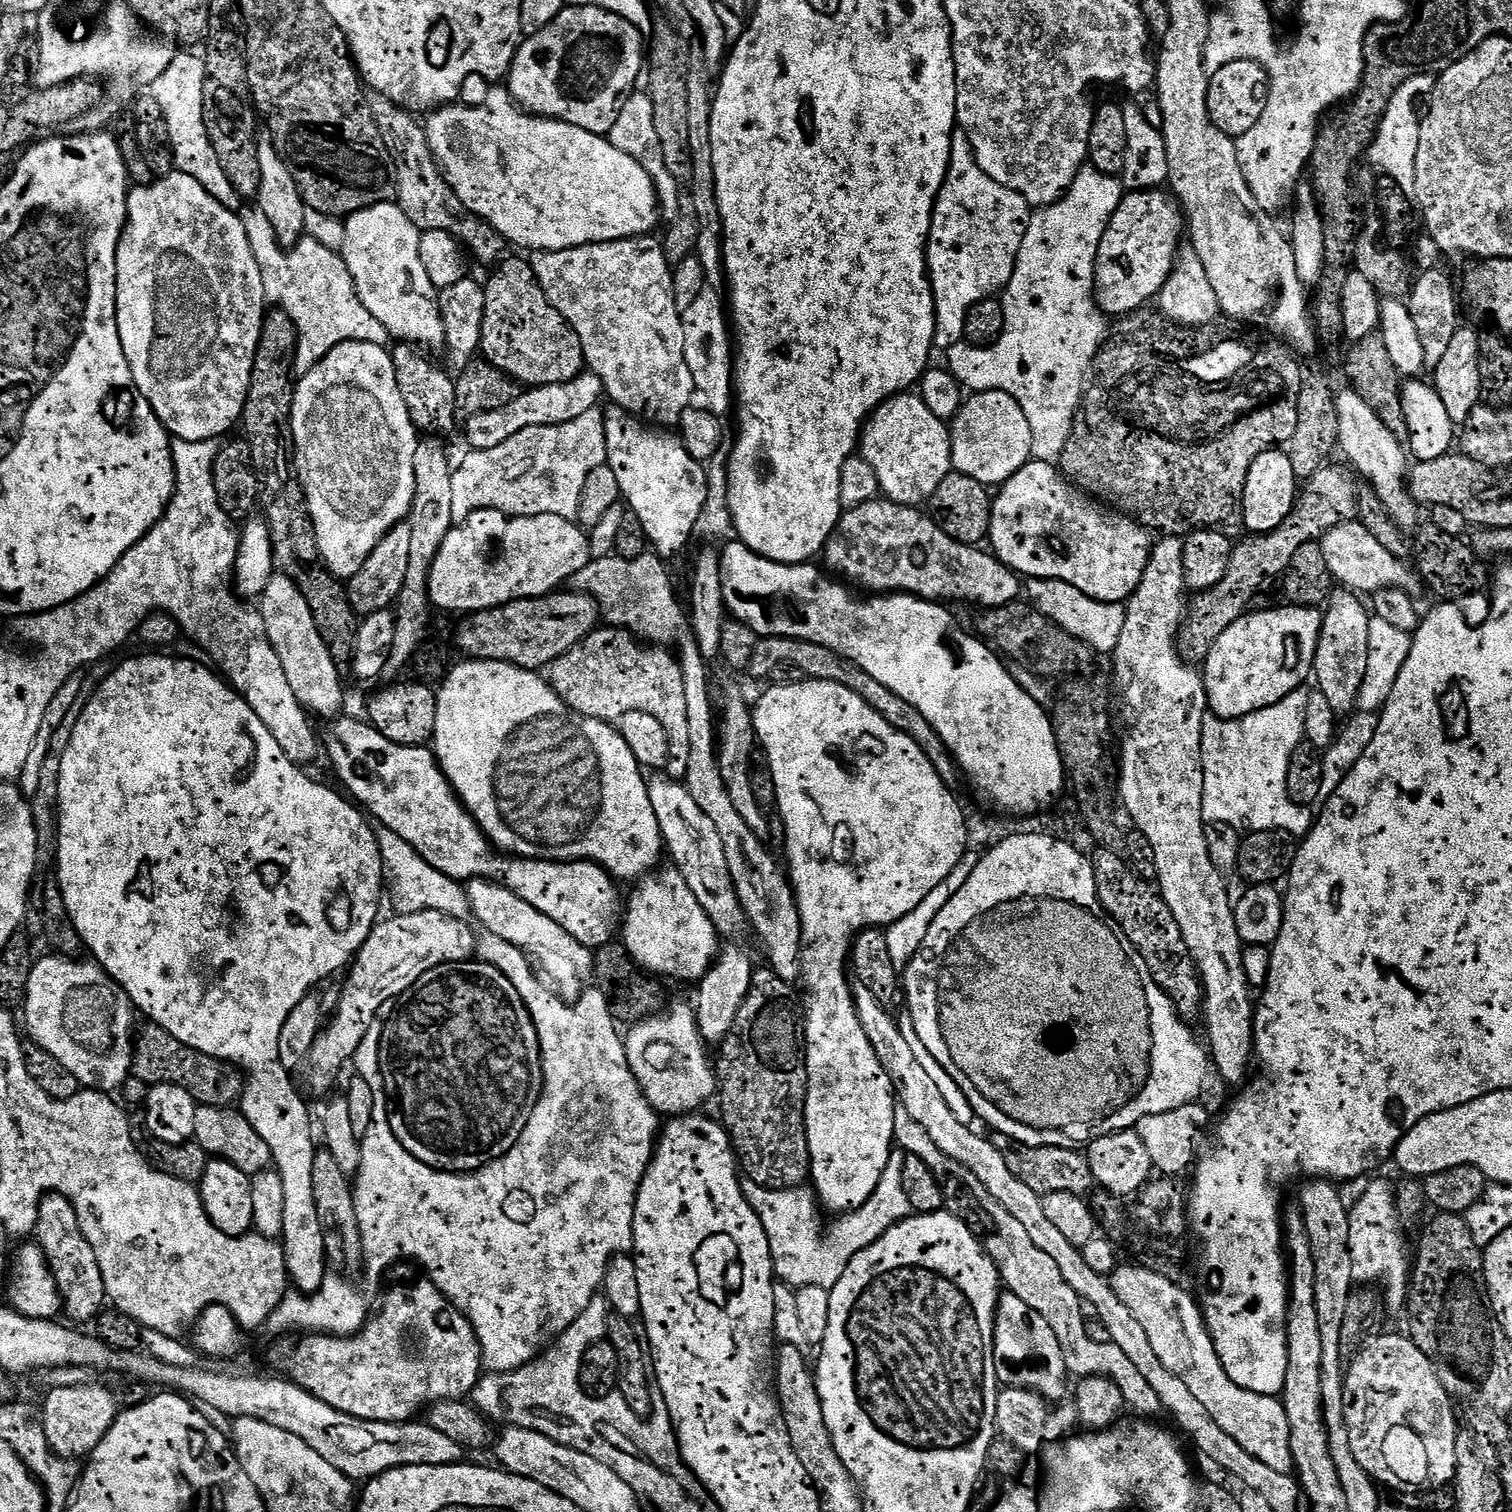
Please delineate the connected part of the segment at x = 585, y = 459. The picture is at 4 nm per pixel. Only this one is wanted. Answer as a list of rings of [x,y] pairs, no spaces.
[[[595,408],[572,422],[554,426],[526,427],[498,446],[469,451],[464,464],[455,473],[456,478],[452,480],[455,486],[452,491],[455,519],[463,522],[483,509],[506,512],[509,516],[554,514],[567,520],[579,517],[586,478],[590,478],[594,470],[605,467],[610,458],[610,436],[608,440],[606,420],[600,411]]]

